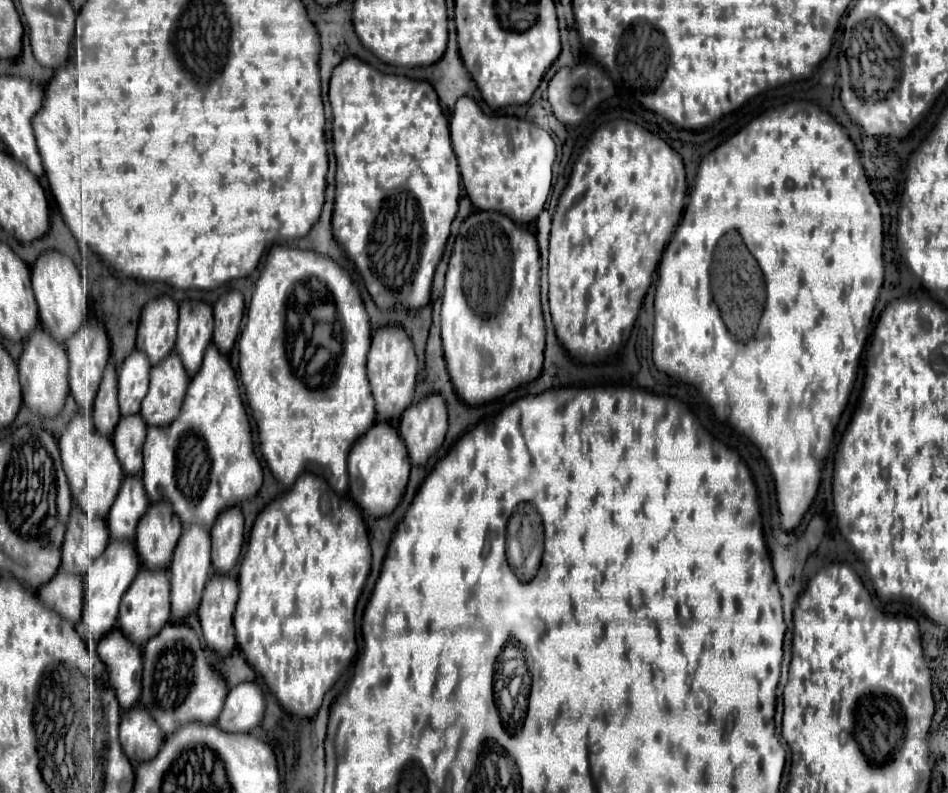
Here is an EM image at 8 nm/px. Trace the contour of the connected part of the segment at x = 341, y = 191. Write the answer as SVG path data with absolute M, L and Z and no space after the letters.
M349 57L349 59L345 59L345 63L339 63L333 69L331 83L329 83L329 101L331 101L331 109L333 109L333 149L335 149L335 157L337 157L337 175L335 175L337 189L335 189L335 209L333 209L333 219L331 219L333 235L335 235L337 243L345 249L347 257L357 265L357 269L367 285L367 291L371 293L377 307L389 309L393 305L403 305L409 309L419 309L429 303L429 291L431 291L435 267L445 249L451 221L457 213L457 201L461 195L461 187L459 187L461 177L459 177L457 157L451 147L449 123L439 105L439 97L437 97L435 89L431 87L431 83L427 83L427 81L411 81L411 79L399 77L399 75L383 75L369 63Z

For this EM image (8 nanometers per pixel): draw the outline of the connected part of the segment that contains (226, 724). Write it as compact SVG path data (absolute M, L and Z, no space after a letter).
M239 683L229 689L217 725L229 733L249 733L265 717L265 697L257 683Z

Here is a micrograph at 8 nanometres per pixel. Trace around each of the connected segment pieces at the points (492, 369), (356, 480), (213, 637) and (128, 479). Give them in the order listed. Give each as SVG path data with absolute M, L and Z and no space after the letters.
M475 211L461 223L459 233L455 235L453 253L451 253L449 269L445 275L445 293L443 293L443 309L441 309L441 339L443 339L443 349L445 349L447 371L451 375L455 391L469 405L479 405L479 403L499 399L505 393L509 393L511 389L539 377L539 373L543 369L543 351L545 351L545 319L543 319L541 297L539 297L539 247L537 247L537 239L535 239L533 231L529 227L519 225L513 219L509 219L507 215L497 213L497 211Z
M373 423L361 439L353 445L353 451L349 453L349 491L353 501L363 509L363 513L371 517L389 515L407 485L409 479L411 461L405 451L403 439L397 435L397 429L391 423Z
M211 575L201 597L201 607L197 611L205 643L223 655L229 655L237 647L233 631L237 593L237 579L227 575Z
M125 475L121 483L121 491L113 501L113 507L107 515L107 529L113 541L135 539L137 521L145 515L149 507L149 499L145 495L145 487L137 475Z

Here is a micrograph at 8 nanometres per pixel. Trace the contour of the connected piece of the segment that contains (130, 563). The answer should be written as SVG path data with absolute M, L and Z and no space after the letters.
M111 543L107 549L89 565L89 571L83 577L85 583L85 603L83 603L83 625L91 631L93 637L103 637L117 623L117 611L123 593L127 591L129 583L135 579L139 571L137 549L133 543Z

